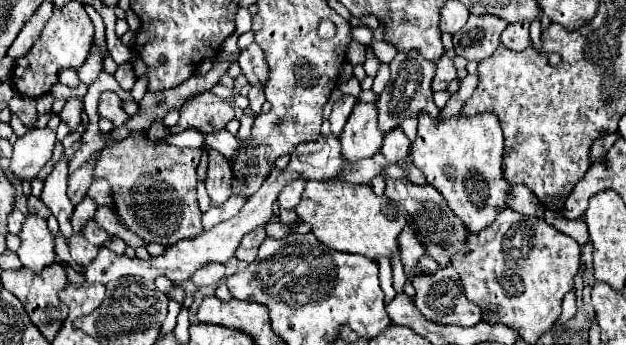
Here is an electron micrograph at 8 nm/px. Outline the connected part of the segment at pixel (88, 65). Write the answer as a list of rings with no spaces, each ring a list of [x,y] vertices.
[[[97,45],[91,47],[91,55],[87,57],[87,61],[77,69],[79,81],[83,81],[85,85],[91,85],[101,73],[101,51]]]

